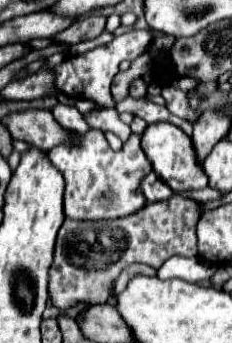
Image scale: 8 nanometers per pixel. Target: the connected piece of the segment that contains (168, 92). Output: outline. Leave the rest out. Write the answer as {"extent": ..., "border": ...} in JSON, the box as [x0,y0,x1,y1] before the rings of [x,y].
{"extent":[160,84,198,122],"border":[[[168,84],[168,86],[162,88],[160,94],[162,94],[162,98],[166,100],[166,106],[168,106],[168,110],[170,110],[174,116],[180,116],[180,118],[184,118],[184,120],[188,120],[188,122],[196,122],[198,116],[188,110],[186,94],[184,94],[180,88]]]}

